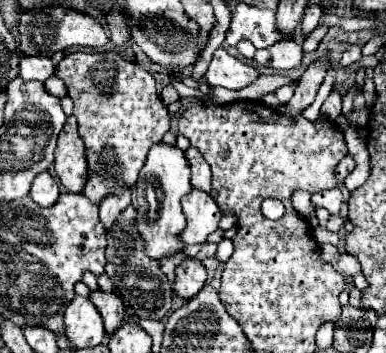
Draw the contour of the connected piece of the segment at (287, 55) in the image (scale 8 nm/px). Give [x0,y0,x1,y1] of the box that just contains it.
[255,41,303,71]

